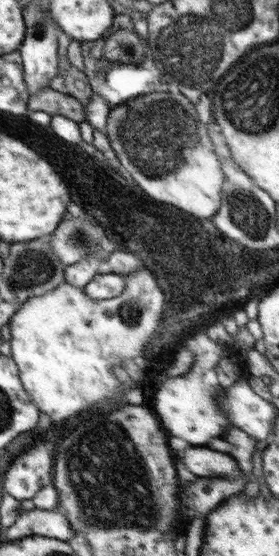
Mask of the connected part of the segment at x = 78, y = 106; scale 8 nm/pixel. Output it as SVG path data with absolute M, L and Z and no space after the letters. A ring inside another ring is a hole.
M51 88L41 90L29 96L28 111L43 111L51 117L63 115L75 123L86 121L85 108L78 99L59 93Z

